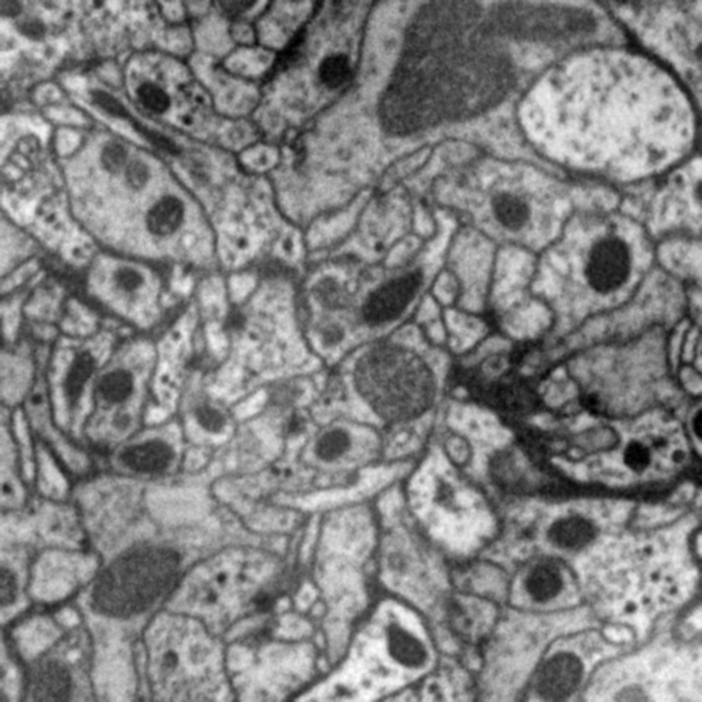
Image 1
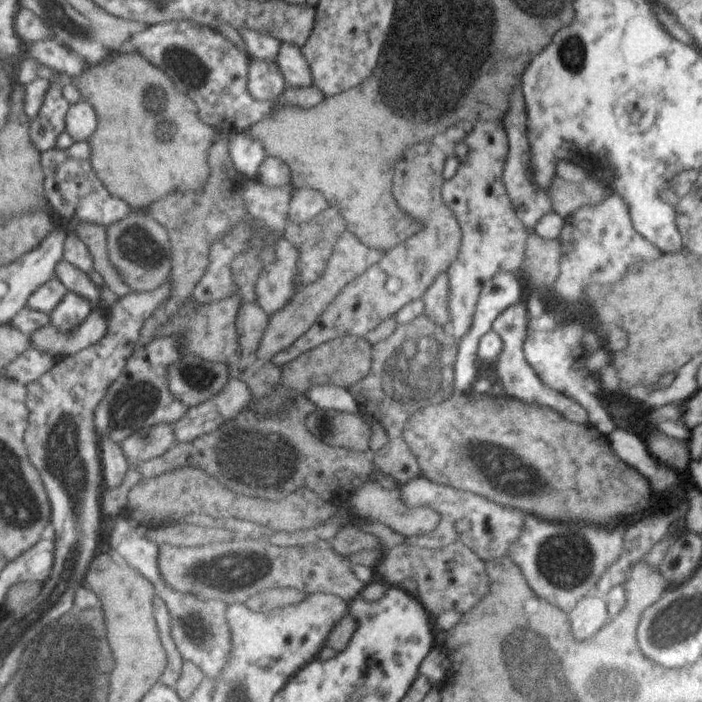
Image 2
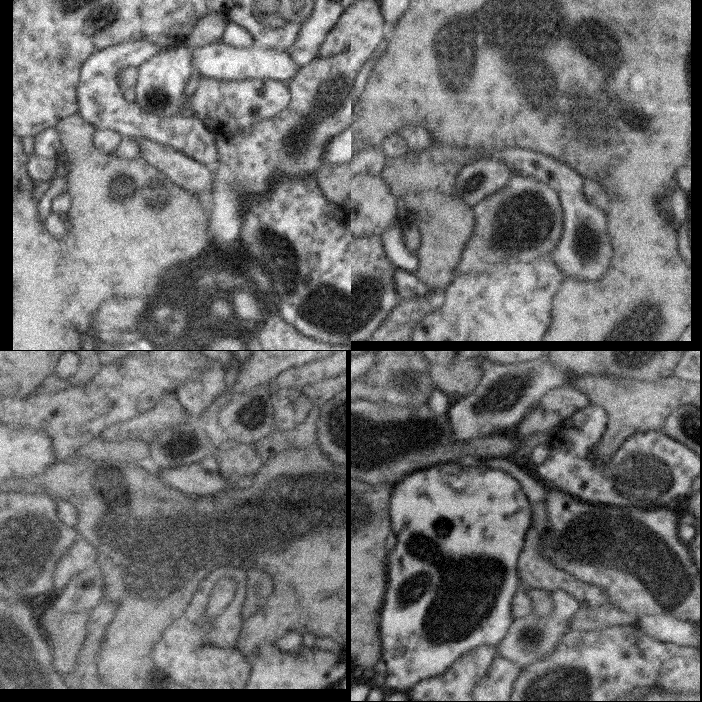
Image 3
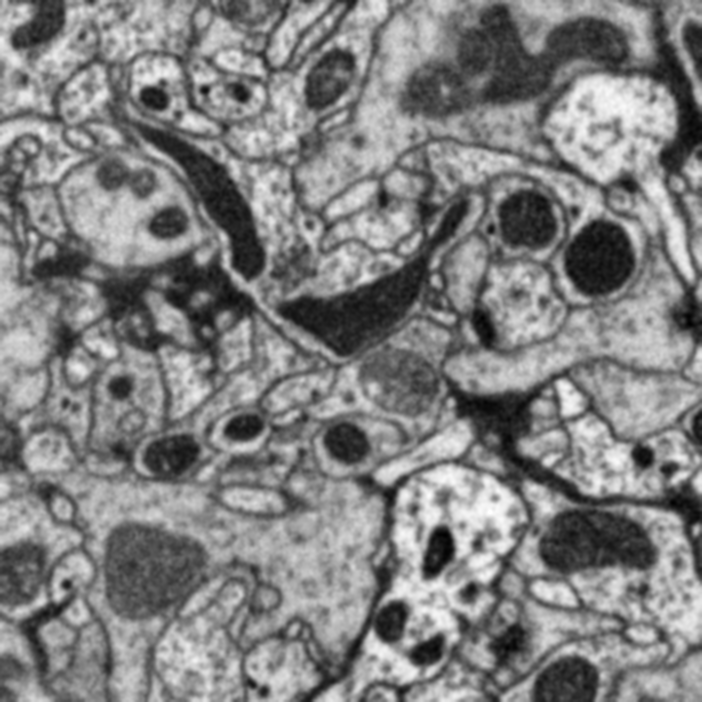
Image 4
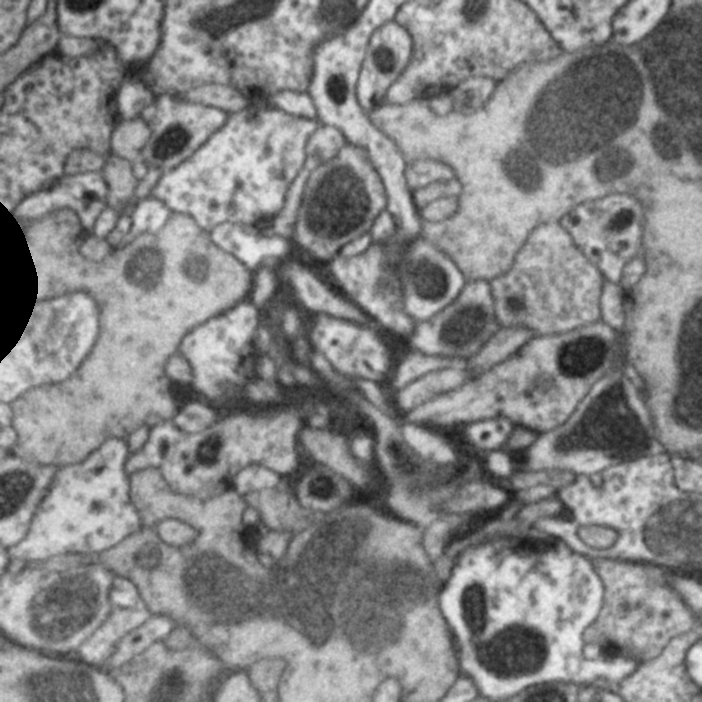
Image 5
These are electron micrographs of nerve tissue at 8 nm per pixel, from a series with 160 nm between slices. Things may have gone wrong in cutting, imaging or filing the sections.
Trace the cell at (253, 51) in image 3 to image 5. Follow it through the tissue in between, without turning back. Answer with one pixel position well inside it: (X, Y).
(242, 176)

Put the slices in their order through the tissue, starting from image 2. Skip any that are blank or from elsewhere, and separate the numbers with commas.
2, 1, 4, 3, 5

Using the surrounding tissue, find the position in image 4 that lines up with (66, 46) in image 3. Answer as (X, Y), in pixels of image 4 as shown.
(53, 48)

